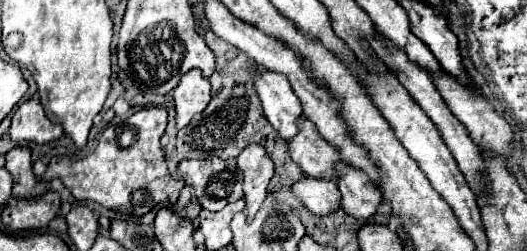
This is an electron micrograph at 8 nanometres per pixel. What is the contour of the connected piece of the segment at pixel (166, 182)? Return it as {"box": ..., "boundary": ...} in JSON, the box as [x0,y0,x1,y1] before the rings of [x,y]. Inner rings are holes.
{"box":[43,107,184,217],"boundary":[[[153,107],[133,113],[129,119],[111,125],[103,131],[97,149],[85,159],[71,161],[69,157],[53,157],[47,171],[43,173],[43,181],[61,179],[63,185],[73,193],[73,197],[81,201],[93,201],[107,209],[141,217],[149,213],[155,205],[165,201],[176,203],[184,181],[176,180],[167,171],[163,147],[159,143],[161,135],[167,127],[167,111]]]}

